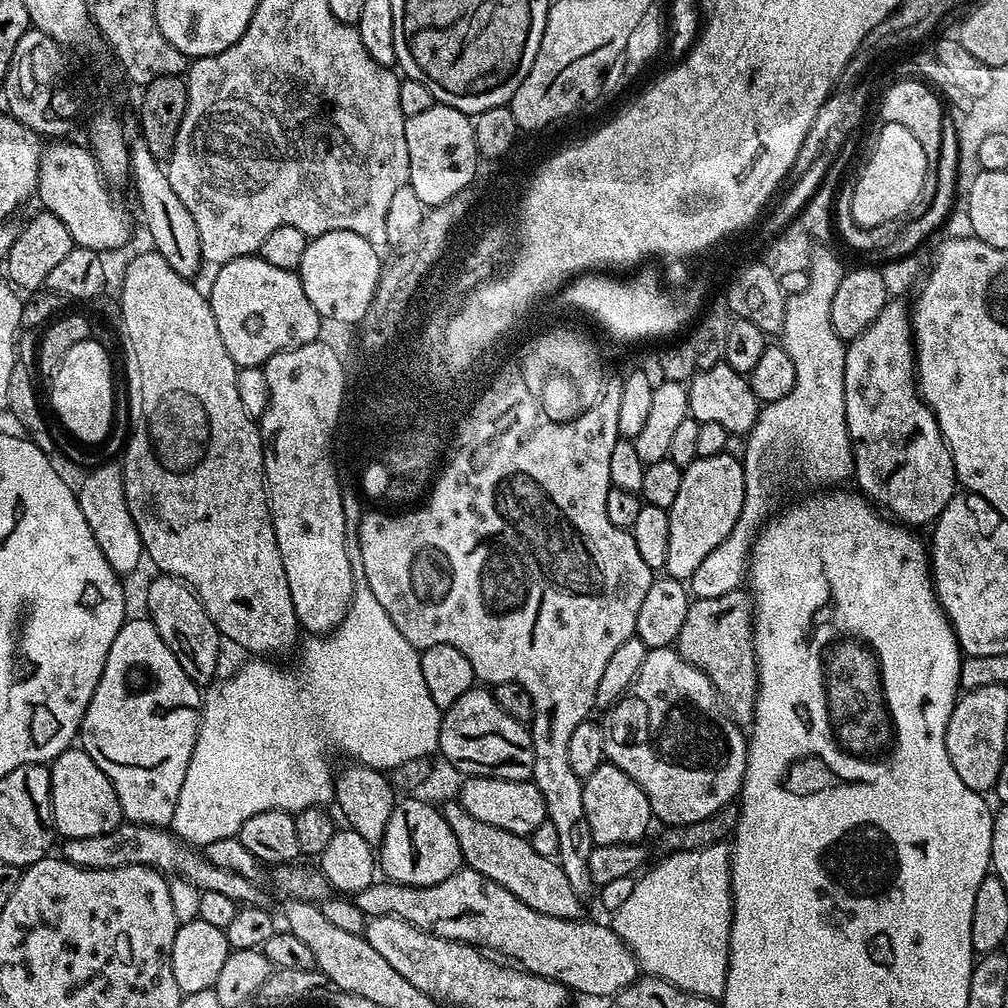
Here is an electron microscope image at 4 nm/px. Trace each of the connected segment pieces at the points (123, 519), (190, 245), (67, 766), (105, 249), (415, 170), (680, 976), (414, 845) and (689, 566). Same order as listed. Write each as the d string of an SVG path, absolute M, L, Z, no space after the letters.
M119 463L104 464L93 472L89 471L84 477L84 485L80 487L78 499L82 514L86 514L86 522L94 534L94 542L98 542L98 550L102 550L106 562L110 562L117 574L134 571L146 553L138 526L134 526L134 518L130 518L130 506L126 506L123 467Z
M136 134L128 141L128 170L130 184L136 187L136 200L144 211L144 224L148 227L148 236L152 239L151 247L177 274L189 278L195 277L195 272L202 268L200 243L198 242L198 226L194 226L194 217L190 210L174 194L174 186L170 186L165 165L150 154L146 142Z
M79 746L66 749L51 761L50 798L52 799L52 823L55 831L59 835L61 832L61 837L67 839L92 838L94 835L110 834L124 820L124 812L120 808L118 794L114 790L110 778L106 778L106 774L102 774L102 770L98 770L94 758L90 758L90 754L86 754L84 749Z
M64 142L45 143L40 154L36 196L44 203L43 211L61 220L77 248L109 254L115 248L126 247L132 236L132 220L112 197L109 181L100 173L95 156L87 147L60 143Z
M433 103L430 110L414 114L404 122L406 150L410 150L409 186L422 198L425 206L433 206L454 198L477 178L478 153L469 113L454 110L448 104Z
M727 843L715 844L702 850L669 852L663 858L665 860L658 861L656 865L653 863L636 880L634 890L626 897L626 902L622 902L622 906L611 913L610 926L634 954L641 973L665 980L675 988L695 996L723 1001L732 925L731 847Z
M420 798L397 799L394 810L390 814L390 822L386 822L386 830L382 842L378 845L378 868L384 872L393 884L405 884L406 886L434 886L445 878L450 878L462 866L458 838L454 838L454 830L450 830L450 822L446 822L443 811L439 807L427 804Z
M725 450L713 456L697 456L694 462L682 471L682 482L678 486L678 494L674 498L674 506L670 506L670 547L666 550L666 562L663 571L671 579L691 581L694 570L702 566L702 562L722 538L734 530L734 522L738 522L738 514L742 514L744 501L744 466L739 455L731 456Z

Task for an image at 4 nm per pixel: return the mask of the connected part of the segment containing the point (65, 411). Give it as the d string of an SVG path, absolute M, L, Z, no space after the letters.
M89 338L78 342L62 358L62 362L51 373L52 408L64 428L77 436L84 444L100 444L112 428L112 411L116 408L116 392L112 389L112 360L108 352L96 341Z

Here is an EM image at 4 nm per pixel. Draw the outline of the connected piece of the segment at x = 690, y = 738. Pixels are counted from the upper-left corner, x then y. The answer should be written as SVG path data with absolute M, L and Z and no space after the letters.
M675 647L649 648L636 681L617 704L607 709L606 716L605 761L638 782L642 794L646 794L646 802L650 802L653 817L661 820L661 825L702 822L702 818L710 818L710 814L739 797L748 757L745 733L740 733L743 732L741 725L734 723L721 708L710 678L682 659Z

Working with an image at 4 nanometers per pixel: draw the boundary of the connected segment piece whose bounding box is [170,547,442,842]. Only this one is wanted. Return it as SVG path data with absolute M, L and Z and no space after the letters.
M360 547L348 551L350 566L352 567L352 605L346 618L330 633L312 634L307 637L304 645L301 643L300 661L293 668L279 668L271 664L268 658L252 658L249 664L244 664L233 676L217 679L207 685L202 696L200 709L200 729L196 735L194 754L190 758L190 766L186 766L186 778L182 778L182 790L178 790L178 806L174 810L174 818L170 825L175 837L185 842L201 840L207 842L218 838L239 837L246 818L254 818L254 814L263 812L298 813L307 808L328 806L334 800L334 772L328 768L312 768L312 752L328 752L331 748L341 748L353 761L364 764L368 768L377 770L391 770L402 766L402 762L410 762L414 758L428 758L440 746L440 717L441 708L436 705L434 698L430 698L430 690L426 690L426 678L422 678L420 652L406 638L402 638L402 630L390 622L390 614L382 610L378 598L374 598L374 590L370 590L370 582L366 582L366 570L362 570L362 550Z

